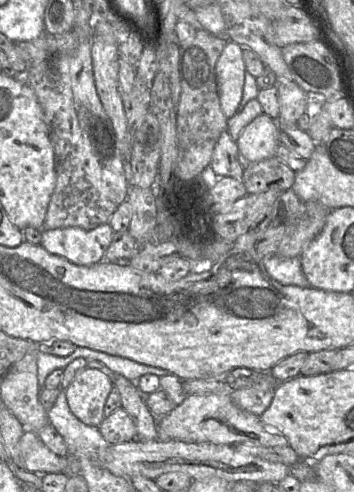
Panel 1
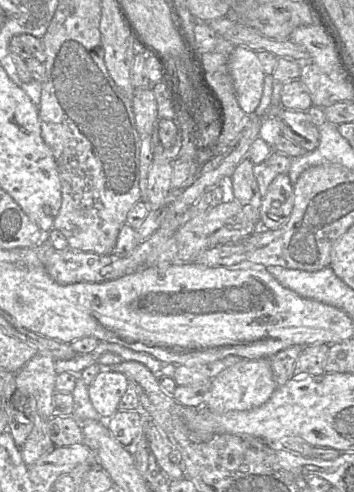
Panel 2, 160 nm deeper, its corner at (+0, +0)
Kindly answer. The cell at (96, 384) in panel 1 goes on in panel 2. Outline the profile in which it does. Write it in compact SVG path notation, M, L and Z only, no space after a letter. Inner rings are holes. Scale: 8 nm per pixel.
M101 371L89 385L88 392L92 406L101 420L107 420L118 411L119 402L130 382L118 372Z

